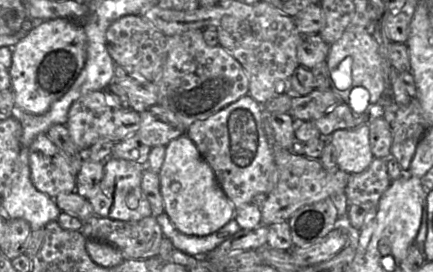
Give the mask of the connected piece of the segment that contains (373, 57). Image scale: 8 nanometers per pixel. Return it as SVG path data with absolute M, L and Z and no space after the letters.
M360 26L349 27L339 40L330 45L327 57L330 88L338 94L344 103L350 102L354 88L364 88L369 94L369 104L377 104L385 90L385 78L377 41L371 29Z

